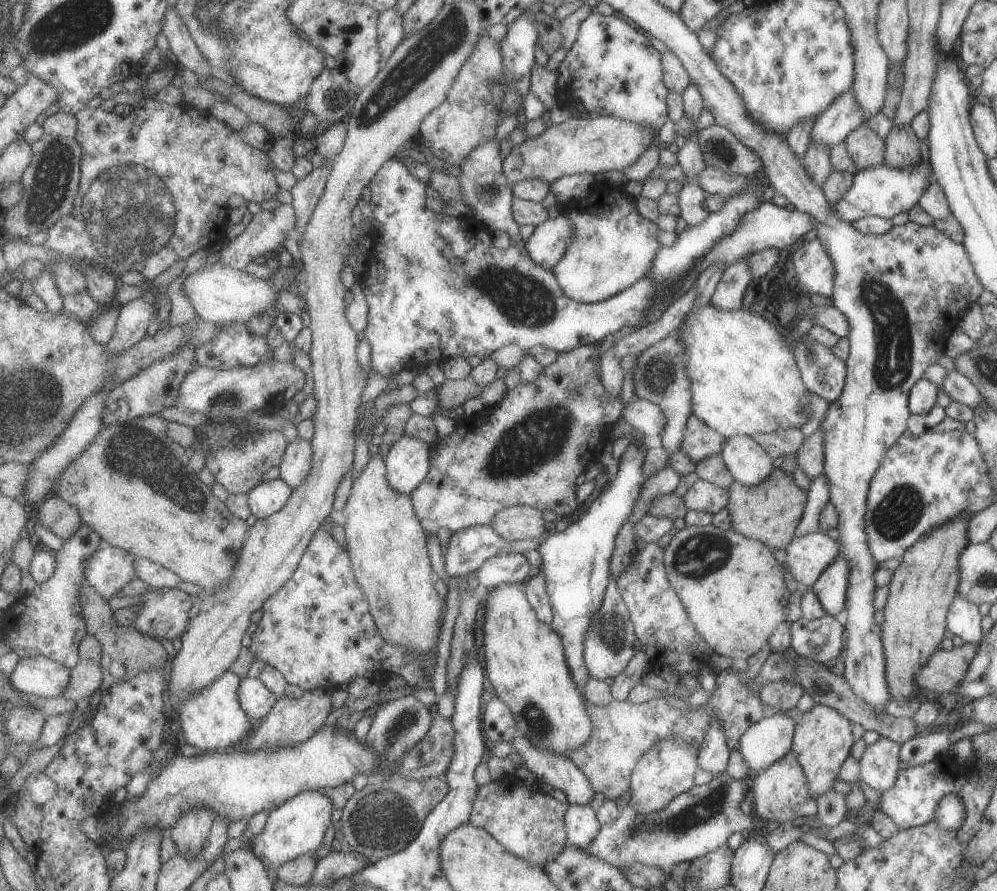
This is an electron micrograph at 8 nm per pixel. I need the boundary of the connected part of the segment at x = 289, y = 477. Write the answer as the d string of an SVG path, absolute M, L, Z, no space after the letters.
M296 438L287 447L280 478L288 482L294 490L306 481L310 473L314 457L314 444L310 440Z

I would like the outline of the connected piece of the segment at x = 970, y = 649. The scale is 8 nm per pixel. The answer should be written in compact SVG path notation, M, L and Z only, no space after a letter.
M963 643L949 651L938 649L928 658L927 664L916 672L917 686L932 694L954 692L966 675L969 663L977 652L977 645Z

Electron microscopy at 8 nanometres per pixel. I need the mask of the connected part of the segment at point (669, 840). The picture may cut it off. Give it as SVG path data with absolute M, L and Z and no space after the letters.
M725 773L716 774L709 783L693 785L685 792L678 794L669 804L658 811L637 812L631 805L627 805L620 811L620 815L611 825L600 825L599 832L592 843L583 849L593 857L604 860L607 864L620 869L633 863L641 863L650 867L657 867L668 872L673 865L679 862L691 862L696 858L713 852L725 842L733 832L748 833L759 822L754 817L745 816L739 809L745 790L749 790L742 779L733 779Z

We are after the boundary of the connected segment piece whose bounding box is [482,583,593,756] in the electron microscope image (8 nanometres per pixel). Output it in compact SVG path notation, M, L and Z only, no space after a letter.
M507 583L498 587L482 590L486 592L486 612L484 618L484 648L486 671L497 695L501 697L514 712L518 722L519 733L527 735L537 748L547 749L560 755L568 754L586 744L593 726L586 713L586 701L570 676L566 665L565 649L561 637L555 634L547 623L540 621L530 600L526 595L524 583Z

